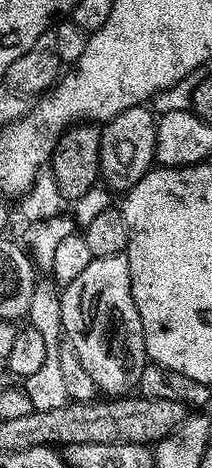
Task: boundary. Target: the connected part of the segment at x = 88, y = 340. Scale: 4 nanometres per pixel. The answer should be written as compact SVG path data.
M107 255L95 257L80 272L79 277L70 285L64 286L61 296L62 330L64 336L73 344L87 375L97 384L102 394L129 395L140 386L141 376L147 364L143 323L131 295L131 275L129 259L124 255Z

